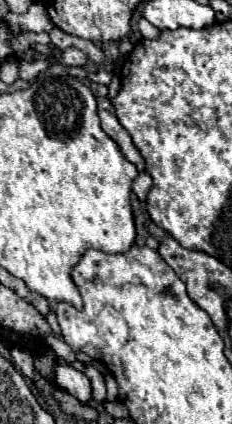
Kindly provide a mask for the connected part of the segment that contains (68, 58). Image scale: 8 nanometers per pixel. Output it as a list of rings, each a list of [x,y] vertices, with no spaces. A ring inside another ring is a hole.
[[[69,48],[69,50],[65,50],[63,52],[63,56],[61,56],[61,62],[65,64],[65,66],[85,66],[87,64],[87,56],[81,52],[81,50],[77,50],[77,48]]]

